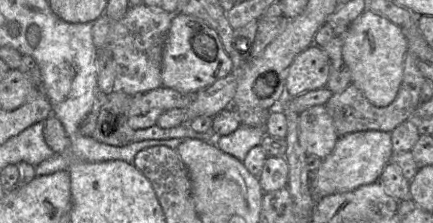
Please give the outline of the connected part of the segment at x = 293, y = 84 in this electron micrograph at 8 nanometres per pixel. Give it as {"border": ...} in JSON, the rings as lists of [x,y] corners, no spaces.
{"border":[[[310,45],[291,63],[286,78],[286,97],[293,98],[304,92],[326,87],[330,60],[322,47]]]}

